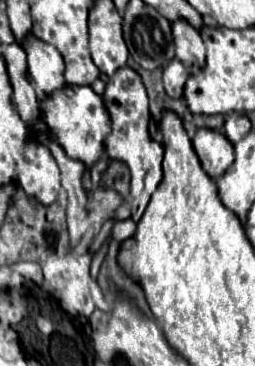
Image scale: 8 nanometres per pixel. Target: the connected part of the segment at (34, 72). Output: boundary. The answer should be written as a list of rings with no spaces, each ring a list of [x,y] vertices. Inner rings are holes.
[[[29,34],[21,42],[25,54],[27,54],[27,74],[29,78],[41,88],[45,94],[51,94],[55,90],[63,90],[63,58],[57,52],[55,46],[41,42],[33,34]]]

